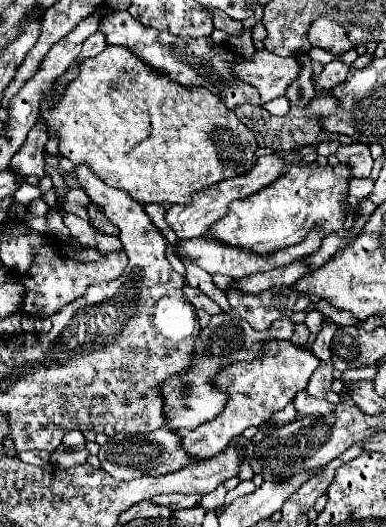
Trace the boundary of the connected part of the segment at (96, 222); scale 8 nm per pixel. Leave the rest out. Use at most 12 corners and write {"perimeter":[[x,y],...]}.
{"perimeter":[[93,204],[87,209],[90,224],[107,234],[117,236],[117,228],[109,224]]}

